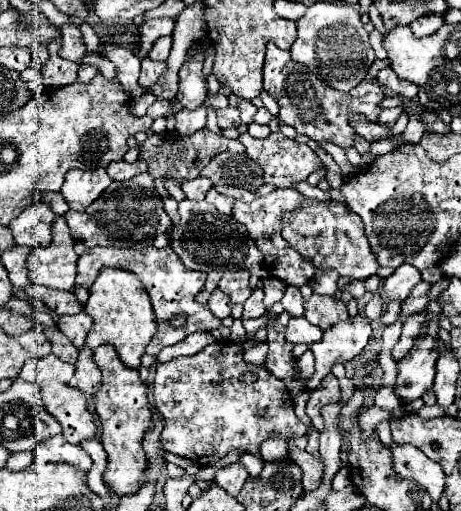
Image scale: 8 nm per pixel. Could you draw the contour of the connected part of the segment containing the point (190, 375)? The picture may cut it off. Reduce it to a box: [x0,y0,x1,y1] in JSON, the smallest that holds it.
[154,342,306,466]

